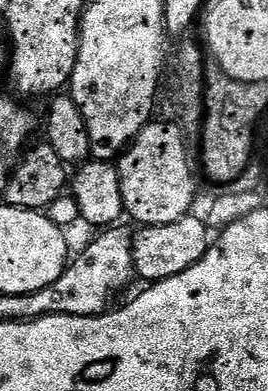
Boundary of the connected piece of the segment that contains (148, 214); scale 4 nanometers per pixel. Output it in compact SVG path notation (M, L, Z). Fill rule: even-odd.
M150 121L148 126L144 126L119 159L124 213L141 222L142 227L171 224L186 217L192 211L189 209L197 198L197 178L193 175L193 162L189 159L190 147L187 145L184 129L176 121L157 121Z

